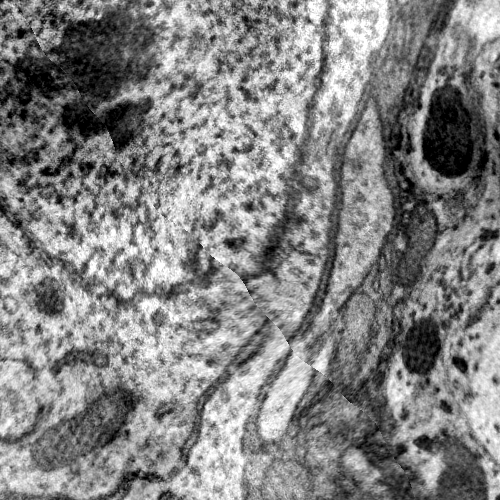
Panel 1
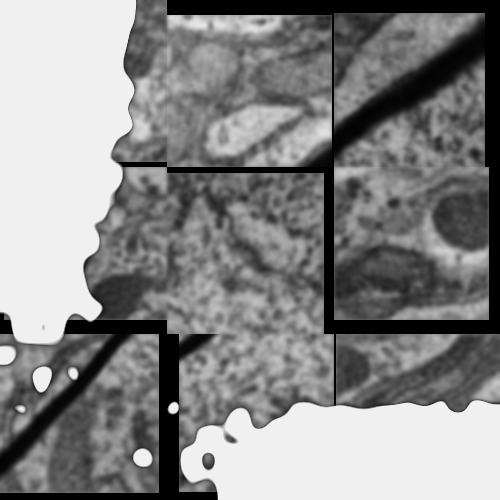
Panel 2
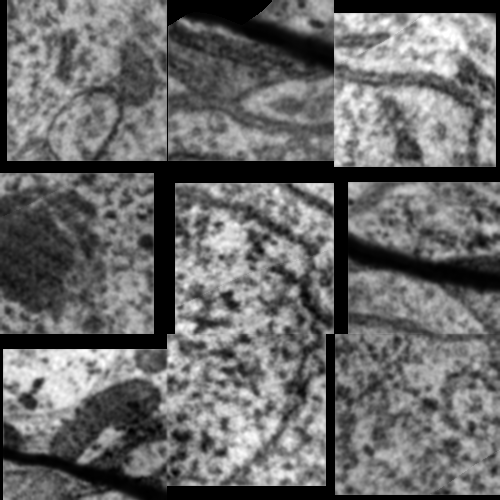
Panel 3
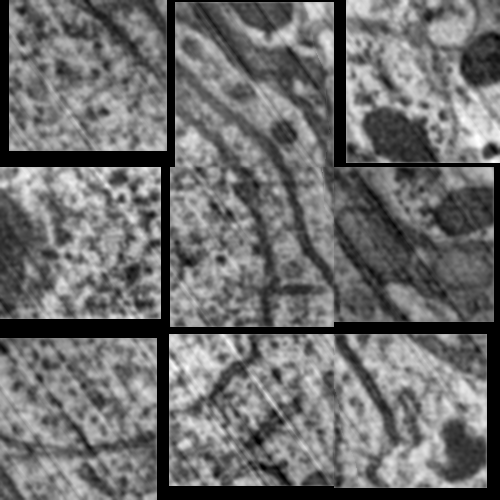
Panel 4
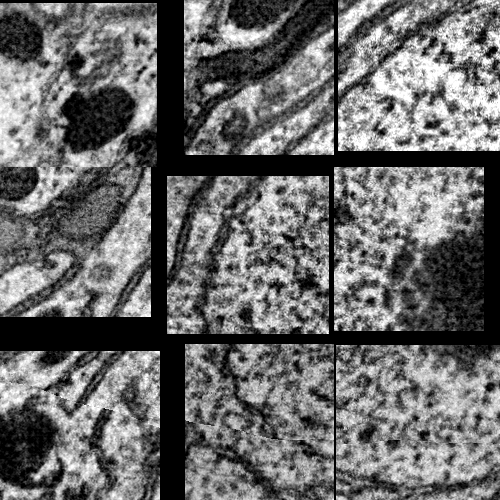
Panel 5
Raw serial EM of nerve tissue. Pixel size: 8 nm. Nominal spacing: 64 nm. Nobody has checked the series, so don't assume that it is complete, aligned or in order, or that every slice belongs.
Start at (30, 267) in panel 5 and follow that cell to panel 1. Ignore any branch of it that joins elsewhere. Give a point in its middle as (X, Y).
(276, 411)

